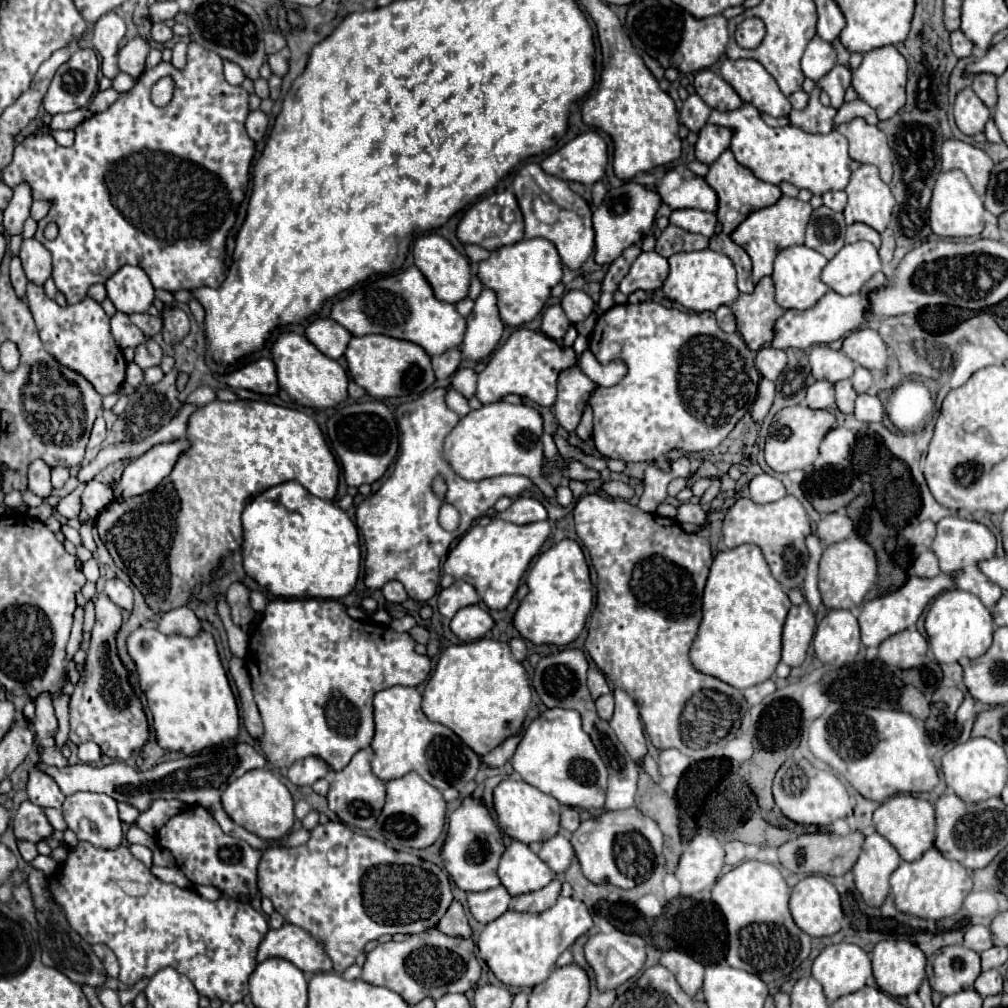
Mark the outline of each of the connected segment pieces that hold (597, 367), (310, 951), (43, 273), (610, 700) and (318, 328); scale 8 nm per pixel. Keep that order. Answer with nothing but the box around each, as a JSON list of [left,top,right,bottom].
[[580,349,626,387],[258,923,332,973],[20,239,52,285],[596,693,614,721],[306,319,352,359]]

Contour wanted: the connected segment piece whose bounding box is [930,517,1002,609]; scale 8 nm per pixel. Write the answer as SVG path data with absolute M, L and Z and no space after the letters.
M946 517L946 519L938 521L936 529L938 529L938 533L936 533L934 543L932 543L930 549L932 549L934 555L938 557L942 573L952 575L958 589L970 591L970 593L978 595L980 601L982 601L988 609L994 607L994 603L1002 597L1002 589L1000 589L996 583L992 583L992 581L978 569L978 563L980 563L982 559L992 559L992 555L994 555L992 551L996 551L996 539L994 539L994 535L990 533L990 529L984 527L982 523L968 521L968 519L958 519L958 517Z

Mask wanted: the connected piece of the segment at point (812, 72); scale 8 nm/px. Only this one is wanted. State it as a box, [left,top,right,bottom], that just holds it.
[802,35,836,81]

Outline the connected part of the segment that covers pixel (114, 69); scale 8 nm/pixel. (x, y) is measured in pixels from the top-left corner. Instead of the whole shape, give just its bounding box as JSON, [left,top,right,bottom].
[92,13,126,79]

